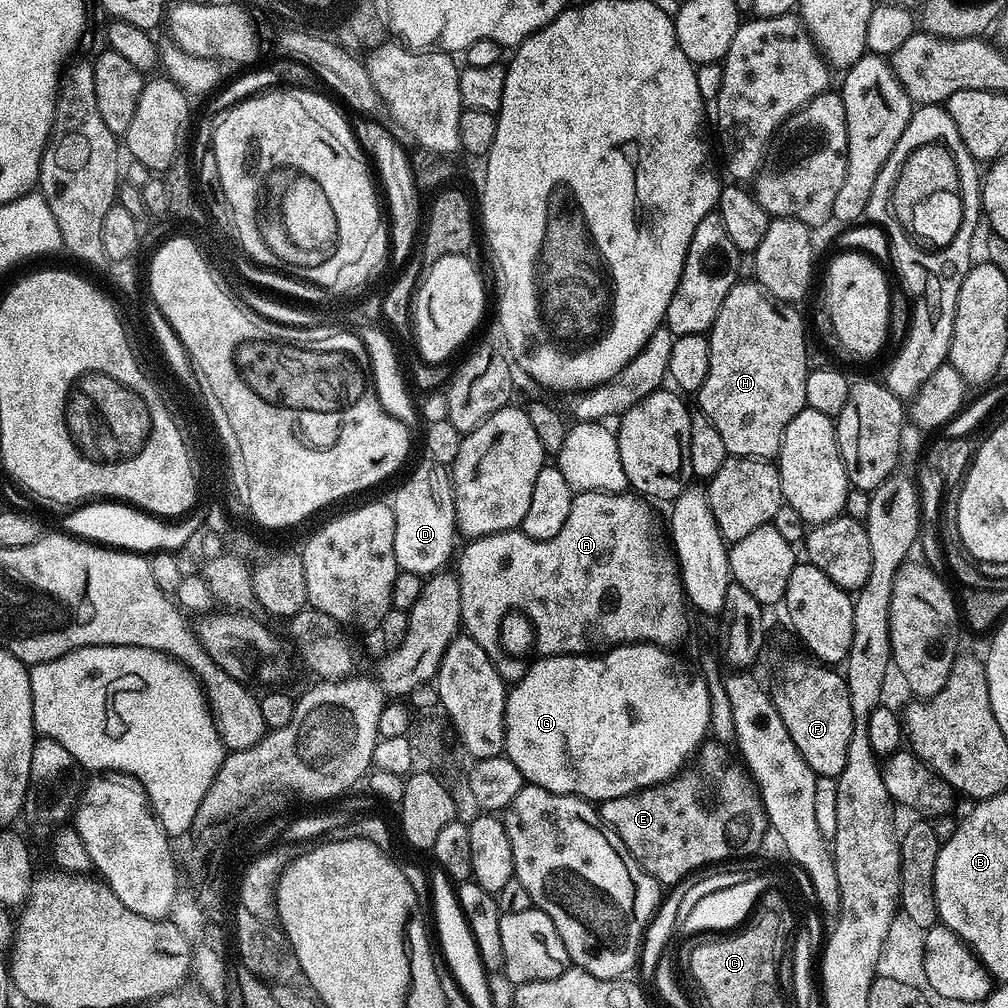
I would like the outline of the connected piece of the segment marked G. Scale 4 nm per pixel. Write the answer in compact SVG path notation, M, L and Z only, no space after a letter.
M621 644L607 649L603 654L545 656L537 659L537 664L529 663L524 676L508 688L508 701L504 711L504 752L510 758L510 762L518 766L527 783L536 784L542 790L550 790L555 796L579 796L580 799L589 802L622 798L632 792L654 788L673 779L697 755L698 749L705 743L709 735L710 718L710 694L707 692L707 682L695 667L692 669L686 661L679 660L676 654L675 651L659 648L656 644Z

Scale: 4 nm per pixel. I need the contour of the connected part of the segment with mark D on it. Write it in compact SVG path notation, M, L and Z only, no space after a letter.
M425 459L408 476L408 481L390 497L394 510L394 558L402 572L413 572L427 578L439 572L452 556L458 537L456 522L456 492L452 488L452 473L447 467Z

